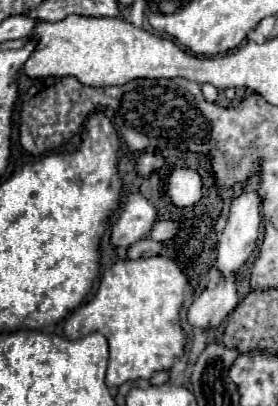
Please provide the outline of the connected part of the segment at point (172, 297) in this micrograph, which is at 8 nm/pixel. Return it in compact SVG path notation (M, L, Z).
M164 256L118 260L102 272L100 286L88 302L78 306L64 322L68 340L100 332L110 346L106 386L120 386L130 380L148 380L154 372L168 370L184 354L180 330L180 304L188 280L174 260Z

